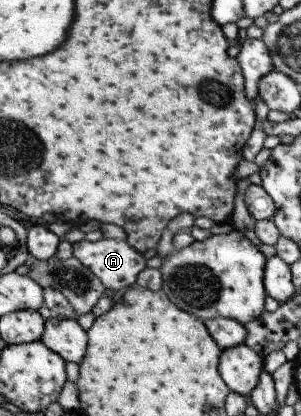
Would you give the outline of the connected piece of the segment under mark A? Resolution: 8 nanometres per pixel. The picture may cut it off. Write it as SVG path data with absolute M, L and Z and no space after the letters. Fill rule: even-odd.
M85 239L71 244L72 257L83 264L100 282L112 290L134 285L136 275L145 267L145 259L126 241L118 239L101 239L95 242Z

